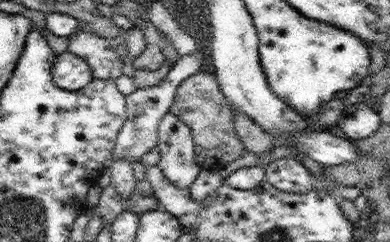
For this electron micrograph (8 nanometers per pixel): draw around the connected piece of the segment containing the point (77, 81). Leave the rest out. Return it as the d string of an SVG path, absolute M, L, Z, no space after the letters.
M68 51L55 56L52 77L60 89L68 91L82 89L94 79L90 65Z

